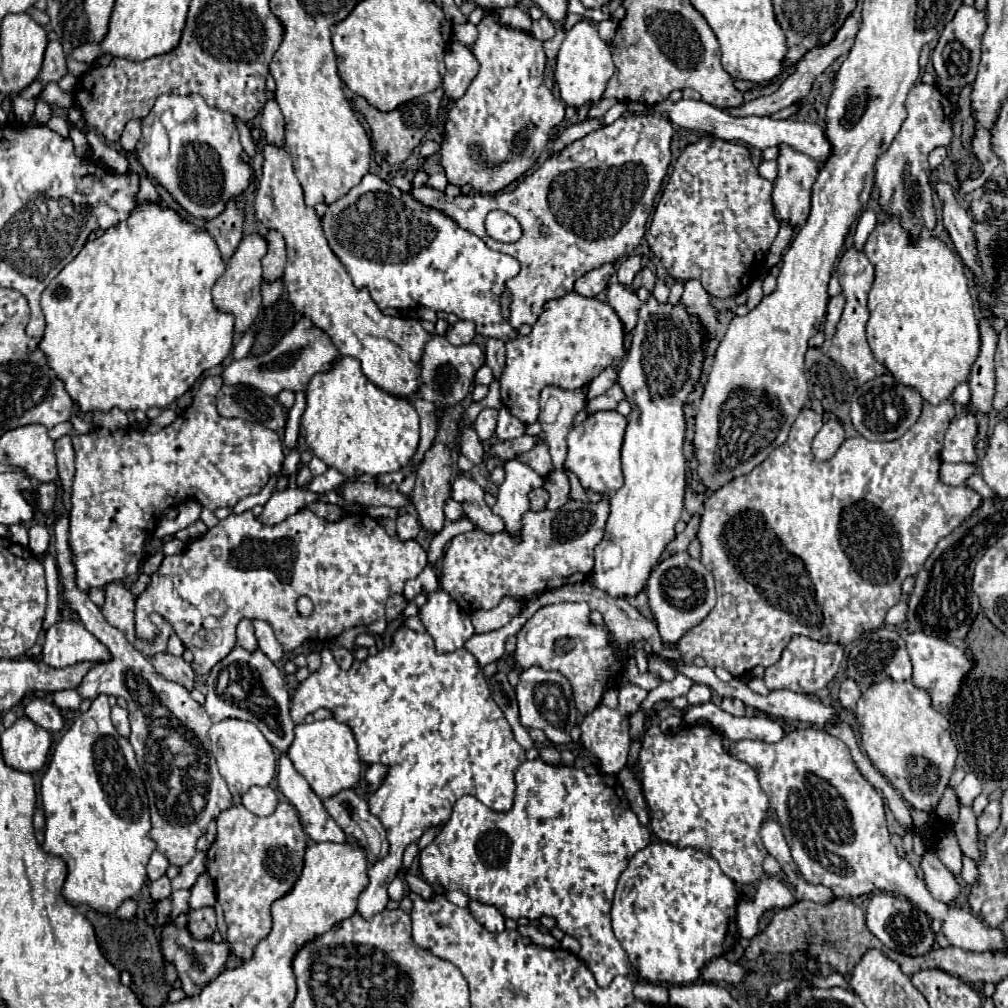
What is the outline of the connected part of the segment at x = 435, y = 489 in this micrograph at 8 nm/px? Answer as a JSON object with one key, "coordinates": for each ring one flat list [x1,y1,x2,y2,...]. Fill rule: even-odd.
{"coordinates":[[435,443,417,471,417,481,411,493,419,521,425,531,439,533,445,523,443,505,451,497,451,455,447,445]]}

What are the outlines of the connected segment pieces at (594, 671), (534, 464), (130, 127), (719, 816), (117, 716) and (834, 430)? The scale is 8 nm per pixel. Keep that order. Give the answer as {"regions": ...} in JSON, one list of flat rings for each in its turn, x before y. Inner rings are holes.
{"regions":[[[553,603,537,609,537,613,517,633,515,661,521,669,535,665,565,675,571,683,575,705,585,715,599,705,605,689,617,685,617,673,623,669,621,657,617,655,609,633,605,633,605,627,589,623,587,603]],[[541,444,539,448,533,448,527,453,515,455,515,459,519,459,521,463,527,463,531,469,535,469,539,475,549,475,553,465,551,465,551,457,549,457,549,448,546,444]],[[131,119,131,121,125,125,125,129,123,129,123,133,121,133,121,139,119,139,123,151,131,153,131,151,135,149,135,143,139,141,139,135,141,135,141,119]],[[649,725,643,735,643,745,637,761,637,775,641,781,643,797,651,815,651,831,661,841,667,841,675,847,695,847,707,855,711,855,723,869,727,877,731,877,739,885,751,885,763,875,763,859,767,857,767,849,759,837,759,829,769,811,769,799,765,799,763,789,759,787,757,773,747,763,729,755,717,731,699,725,687,725,676,733,663,733,659,725]],[[115,705,115,707,111,709,111,719,113,719,113,725,115,725,115,729,119,731,119,735,123,735,123,737,129,737,129,733,131,733,131,727,129,727,127,711,125,711,125,709,121,709,119,705]],[[831,417,813,439,813,455,815,455,815,459,829,461,837,453,837,449,841,447,843,439,845,439,845,433,843,433,841,423,835,417]]]}

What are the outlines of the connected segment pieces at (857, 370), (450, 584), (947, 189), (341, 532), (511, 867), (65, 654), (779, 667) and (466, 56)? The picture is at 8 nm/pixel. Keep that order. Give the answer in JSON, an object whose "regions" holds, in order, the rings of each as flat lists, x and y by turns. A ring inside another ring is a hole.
{"regions":[[[849,249,843,253,839,265,837,265,837,275,839,275,839,283,843,289,843,297,845,297,845,309,841,315,841,321,837,325,837,333,833,339,823,343,823,353,827,357,831,357,833,361,837,361,839,365,843,365,847,369,847,373,851,375,855,387,861,387,863,383,883,375,887,369,875,361,869,343,865,339,865,325,869,319,869,309,867,309,867,293,873,285,873,265,869,263,869,259,865,257,865,253]],[[601,495,599,503,583,503,583,501,567,501,559,511,527,511,523,517,523,541,515,543,509,533,485,533,481,529,473,529,469,533,457,535,449,541,443,563,441,563,441,587,459,603,465,613,475,613,479,609,493,609,505,595,525,597,529,599,535,591,555,589,561,585,583,583,593,569,593,549,603,539,605,521,609,515,609,497]],[[937,181,935,189,937,189,939,199,943,201,943,225,949,231,955,243,955,249,963,257,965,265,975,273,975,277,979,277,981,269,979,269,979,259,977,259,977,249,975,249,975,235,971,229,973,225,971,215,955,199,955,191,949,183]],[[305,507,305,509,297,511,295,515,287,517,285,521,281,521,281,523,277,523,277,525,261,525,261,521,259,521,251,511,245,511,245,513,241,513,241,515,229,515,229,517,221,519,221,521,219,521,215,527,211,527,203,537,191,541,185,553,181,553,181,555,171,555,171,557,167,555,167,557,163,559,163,563,159,565,159,569,151,575,151,581,149,581,147,589,135,599,135,631,139,639,151,641,151,639,157,635,157,627,149,621,149,615,153,612,159,613,161,617,165,617,165,619,173,625,175,633,177,633,177,637,183,641,183,645,185,645,187,649,191,649,191,653,193,653,193,663,191,663,193,671,195,671,197,675,207,675,207,673,211,671,211,667,213,667,215,663,219,663,223,657,227,657,227,655,231,653,231,649,235,647,235,643,237,643,237,639,235,639,235,627,237,627,237,623,239,623,241,619,251,617,251,619,263,619,263,621,267,621,267,623,273,627,273,633,275,633,277,641,283,645,283,651,285,651,285,653,293,651,295,647,299,647,301,643,311,641,311,639,331,641,331,639,335,639,335,637,337,637,341,631,345,631,345,629,351,629,351,627,355,627,355,625,369,625,369,623,373,623,373,621,377,621,377,619,385,619,385,601,387,601,391,595,395,595,395,593,403,593,405,581,407,581,407,579,415,579,415,577,423,571,425,565,427,565,427,553,425,553,425,549,423,549,417,541,413,541,413,539,411,539,411,541,401,541,401,539,397,539,397,537,387,535,387,531,385,531,373,517,369,517,369,515,345,515,345,517,341,517,339,521,329,523,329,521,317,517,309,507],[301,595,305,595,305,597,309,597,309,599,313,601,313,613,311,613,309,617,303,617,303,615,297,611,297,599,299,599]],[[533,759,519,765,515,785,513,807,505,813,485,807,471,795,461,797,439,835,419,853,421,873,431,885,437,881,445,891,463,891,473,901,495,905,503,917,527,917,531,921,543,915,553,917,561,931,581,943,579,959,595,975,597,985,607,987,615,975,627,975,631,969,627,953,611,929,611,901,619,875,629,859,649,845,651,833,637,821,631,809,621,807,623,791,611,775,587,775,583,769,555,767]],[[59,621,45,633,43,661,51,667,67,667,83,661,111,661,111,653,81,623]],[[793,635,787,647,783,649,779,663,765,669,763,681,771,691,789,689,795,693,817,693,835,677,841,667,841,659,843,647,839,643,819,643,815,639,807,639,805,635]],[[453,41,445,53,445,65,447,73,443,77,443,91,449,99,459,99,477,75,479,61,471,55,471,47]]]}

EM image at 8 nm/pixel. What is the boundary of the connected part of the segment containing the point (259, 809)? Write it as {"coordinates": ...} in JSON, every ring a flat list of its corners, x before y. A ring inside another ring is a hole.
{"coordinates":[[251,787,243,795,243,805,255,815,271,815,277,807,277,793,271,787]]}

